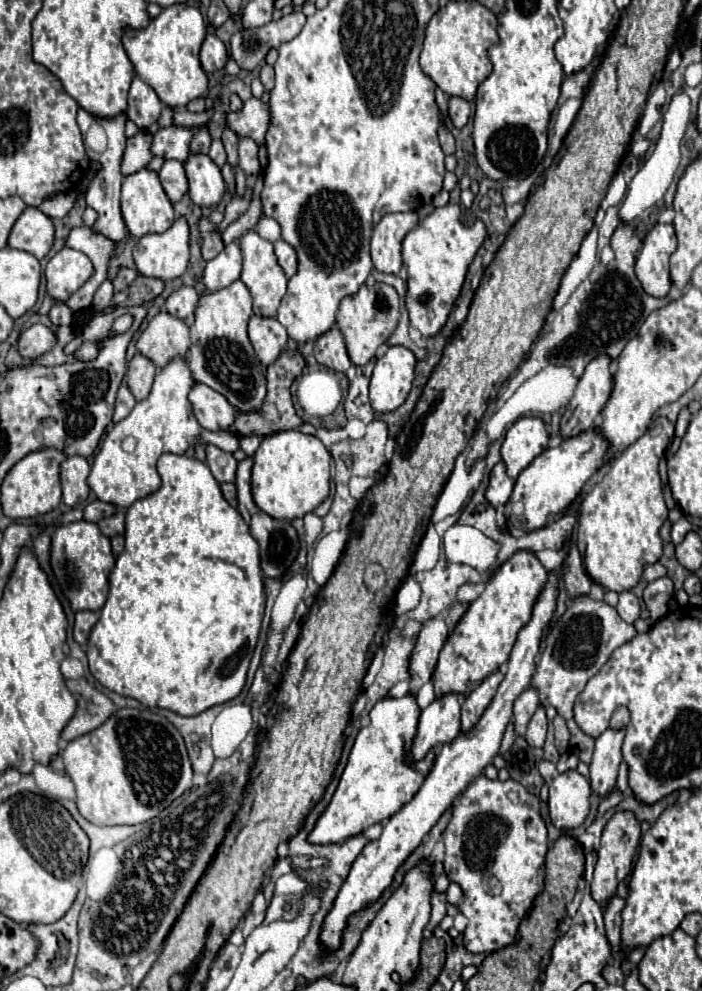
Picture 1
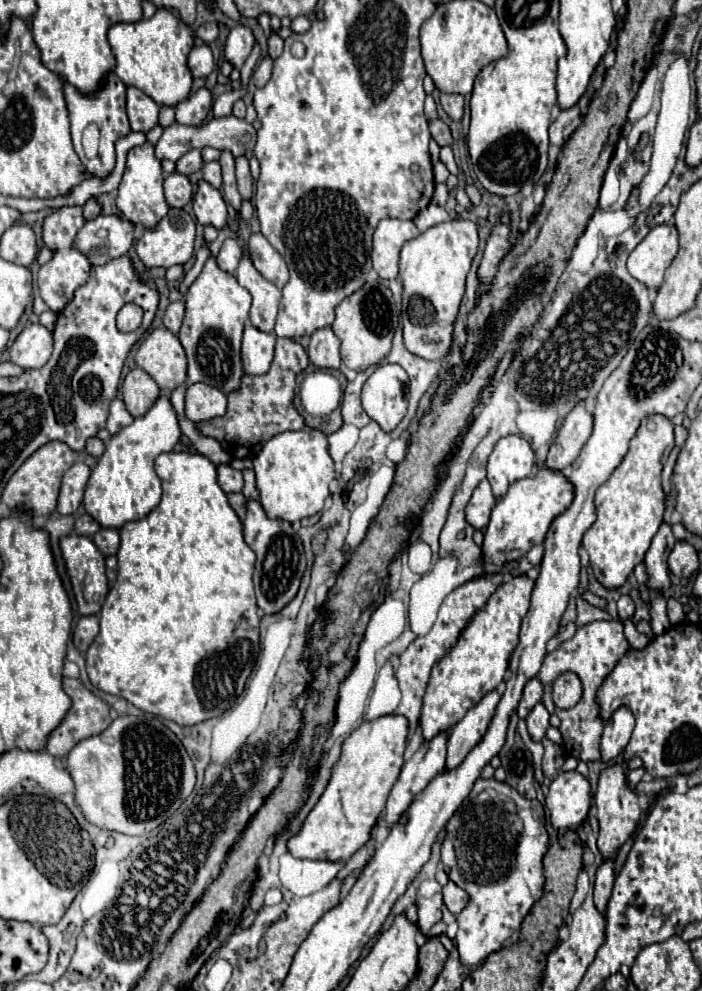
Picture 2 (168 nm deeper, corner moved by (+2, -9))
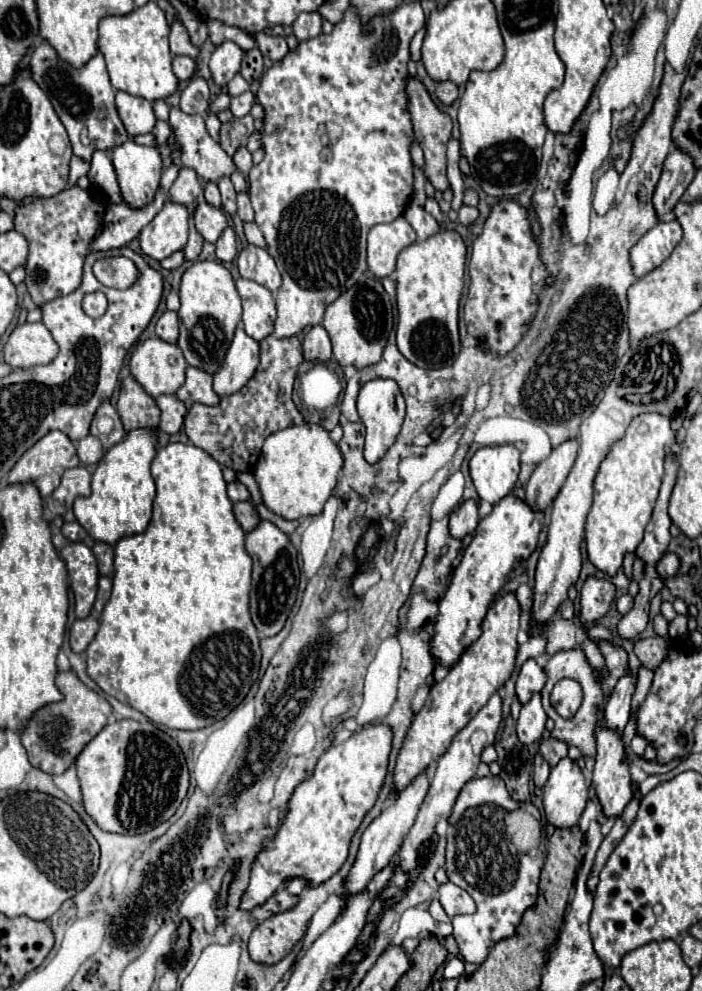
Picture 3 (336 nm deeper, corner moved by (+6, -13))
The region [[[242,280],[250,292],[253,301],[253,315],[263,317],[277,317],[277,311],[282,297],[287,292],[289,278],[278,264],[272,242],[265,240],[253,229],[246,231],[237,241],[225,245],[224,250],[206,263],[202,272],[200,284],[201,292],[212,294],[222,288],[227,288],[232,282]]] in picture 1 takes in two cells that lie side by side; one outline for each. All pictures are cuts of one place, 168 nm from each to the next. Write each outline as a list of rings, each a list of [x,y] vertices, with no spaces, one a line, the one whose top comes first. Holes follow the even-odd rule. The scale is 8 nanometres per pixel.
[[[255,229],[246,231],[238,241],[243,261],[239,280],[244,282],[250,292],[253,301],[253,315],[277,317],[277,311],[282,297],[287,292],[289,278],[284,273],[282,266],[278,264],[278,258],[276,258],[276,253],[274,252],[274,245],[272,242],[262,238]]]
[[[232,241],[225,245],[224,250],[206,263],[202,272],[200,284],[201,292],[212,294],[222,288],[227,288],[232,282],[240,279],[243,261],[239,241]]]

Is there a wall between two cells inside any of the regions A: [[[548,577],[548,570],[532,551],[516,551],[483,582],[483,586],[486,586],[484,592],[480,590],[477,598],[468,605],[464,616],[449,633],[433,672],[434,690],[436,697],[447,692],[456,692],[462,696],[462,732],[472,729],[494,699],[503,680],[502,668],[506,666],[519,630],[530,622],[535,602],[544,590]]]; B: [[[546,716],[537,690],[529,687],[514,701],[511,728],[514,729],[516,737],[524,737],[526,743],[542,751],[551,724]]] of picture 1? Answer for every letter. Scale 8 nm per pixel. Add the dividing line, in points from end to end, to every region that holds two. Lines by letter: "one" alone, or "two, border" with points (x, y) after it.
A: two, border (501, 669), (498, 668), (490, 673), (468, 694), (462, 696)
B: two, border (539, 704), (531, 715), (523, 736)

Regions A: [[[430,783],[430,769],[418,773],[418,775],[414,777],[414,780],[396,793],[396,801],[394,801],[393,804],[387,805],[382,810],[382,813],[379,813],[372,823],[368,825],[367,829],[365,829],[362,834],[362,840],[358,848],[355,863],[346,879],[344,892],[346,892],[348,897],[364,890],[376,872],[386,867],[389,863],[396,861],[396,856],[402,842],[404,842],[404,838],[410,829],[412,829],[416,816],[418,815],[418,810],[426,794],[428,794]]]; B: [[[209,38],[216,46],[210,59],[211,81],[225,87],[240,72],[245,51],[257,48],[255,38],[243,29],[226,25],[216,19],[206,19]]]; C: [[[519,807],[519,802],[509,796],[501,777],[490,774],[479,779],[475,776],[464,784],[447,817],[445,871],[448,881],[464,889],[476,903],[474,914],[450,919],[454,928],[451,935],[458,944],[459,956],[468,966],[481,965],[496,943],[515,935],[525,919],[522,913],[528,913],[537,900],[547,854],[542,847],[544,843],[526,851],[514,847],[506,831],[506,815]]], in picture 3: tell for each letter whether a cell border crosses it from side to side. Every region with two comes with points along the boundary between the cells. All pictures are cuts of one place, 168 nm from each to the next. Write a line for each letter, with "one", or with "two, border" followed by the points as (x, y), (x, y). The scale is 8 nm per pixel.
A: one
B: two, border (216, 46), (224, 40), (233, 40), (244, 51)
C: one

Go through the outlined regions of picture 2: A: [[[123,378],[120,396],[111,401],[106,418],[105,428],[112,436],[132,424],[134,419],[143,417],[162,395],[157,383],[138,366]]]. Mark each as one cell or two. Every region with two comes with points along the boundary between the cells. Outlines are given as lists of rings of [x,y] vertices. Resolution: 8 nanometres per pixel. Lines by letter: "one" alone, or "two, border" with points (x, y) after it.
A: two, border (119, 396), (122, 398), (125, 408), (134, 418)

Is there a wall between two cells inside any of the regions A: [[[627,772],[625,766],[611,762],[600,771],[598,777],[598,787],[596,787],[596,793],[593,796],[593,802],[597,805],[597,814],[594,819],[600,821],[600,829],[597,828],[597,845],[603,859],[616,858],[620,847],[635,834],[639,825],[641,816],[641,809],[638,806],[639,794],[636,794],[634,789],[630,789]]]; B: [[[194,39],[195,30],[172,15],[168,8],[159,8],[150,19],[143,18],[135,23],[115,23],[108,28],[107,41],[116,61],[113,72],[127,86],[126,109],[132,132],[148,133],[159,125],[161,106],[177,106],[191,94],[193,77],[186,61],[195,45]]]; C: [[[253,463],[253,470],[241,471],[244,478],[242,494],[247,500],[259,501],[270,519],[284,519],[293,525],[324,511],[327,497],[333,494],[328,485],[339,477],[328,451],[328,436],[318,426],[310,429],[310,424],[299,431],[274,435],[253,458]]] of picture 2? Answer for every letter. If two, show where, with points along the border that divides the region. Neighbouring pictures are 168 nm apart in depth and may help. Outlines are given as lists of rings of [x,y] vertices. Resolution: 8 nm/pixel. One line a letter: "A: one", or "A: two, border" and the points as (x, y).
A: one
B: two, border (127, 86), (136, 86), (161, 105)
C: two, border (253, 470), (255, 485), (259, 500)

